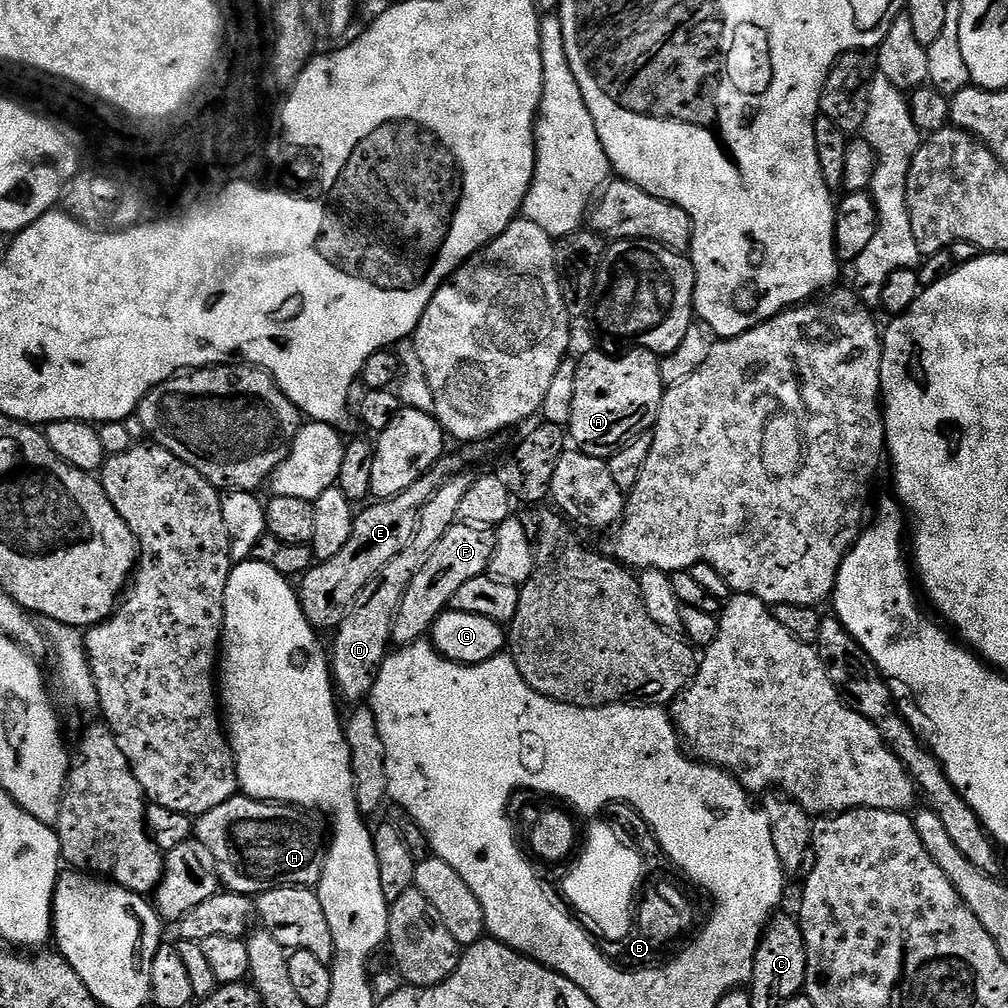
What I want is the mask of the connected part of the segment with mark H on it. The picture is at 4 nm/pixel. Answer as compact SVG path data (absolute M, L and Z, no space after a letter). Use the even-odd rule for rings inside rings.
M243 794L214 806L194 824L194 836L199 847L210 857L217 881L227 891L240 896L255 898L262 892L275 888L312 888L319 885L326 855L326 836L316 824L308 821L307 811L286 804L274 804L267 800L252 800Z

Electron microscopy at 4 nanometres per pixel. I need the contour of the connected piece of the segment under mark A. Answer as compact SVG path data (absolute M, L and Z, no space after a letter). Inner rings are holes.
M628 350L625 356L588 352L579 357L574 378L574 410L566 426L577 449L599 460L608 460L643 432L656 427L666 391L660 377L660 360L652 352Z

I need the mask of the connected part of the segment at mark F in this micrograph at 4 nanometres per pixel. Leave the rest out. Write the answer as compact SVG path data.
M459 522L452 524L450 530L442 534L442 542L438 542L438 546L430 550L426 566L412 575L412 581L406 586L406 594L402 594L402 602L392 623L391 643L403 646L425 639L431 633L433 622L451 605L454 594L458 594L458 590L462 590L466 582L489 571L493 547L493 537L485 529Z

